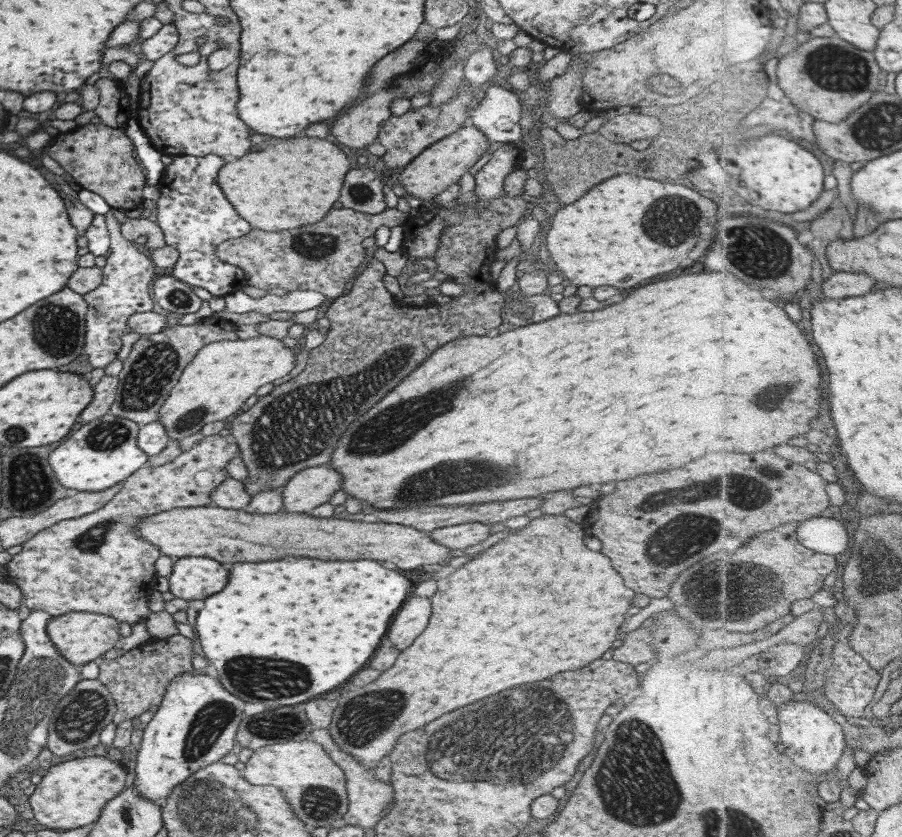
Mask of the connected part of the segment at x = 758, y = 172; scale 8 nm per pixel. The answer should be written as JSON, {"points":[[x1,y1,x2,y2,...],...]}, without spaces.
{"points":[[771,133,771,136,757,138,749,142,743,150,743,156,739,156,735,162,735,168,745,168,745,186,749,188,749,194,745,196,749,202,763,206,765,210,777,211,787,217,794,212,808,209,813,202,819,200,823,192,823,180,825,170,823,164,809,152,790,140,784,133]]}

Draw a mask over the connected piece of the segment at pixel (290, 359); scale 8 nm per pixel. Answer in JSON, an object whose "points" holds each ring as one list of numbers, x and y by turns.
{"points":[[262,335,248,340,223,340,206,344,197,350,195,356,183,368,177,382,159,407,159,415,155,420,163,426,169,439,178,441,185,436,191,436,209,422,225,420,227,416,237,414,246,398,254,394,259,386,285,376,293,368,294,360,295,353,291,348,285,347,279,340]]}

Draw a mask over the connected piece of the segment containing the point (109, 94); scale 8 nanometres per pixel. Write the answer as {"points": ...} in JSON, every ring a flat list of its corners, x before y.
{"points":[[100,77,93,85,99,91,98,105,91,110,95,121,114,129,122,128,131,112,125,87,113,78]]}

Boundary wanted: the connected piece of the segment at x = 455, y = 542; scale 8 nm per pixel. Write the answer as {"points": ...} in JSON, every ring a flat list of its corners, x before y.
{"points":[[463,523,443,528,436,528,427,533,429,539,441,543,449,549,465,549,483,542,489,535,490,525,483,523]]}

